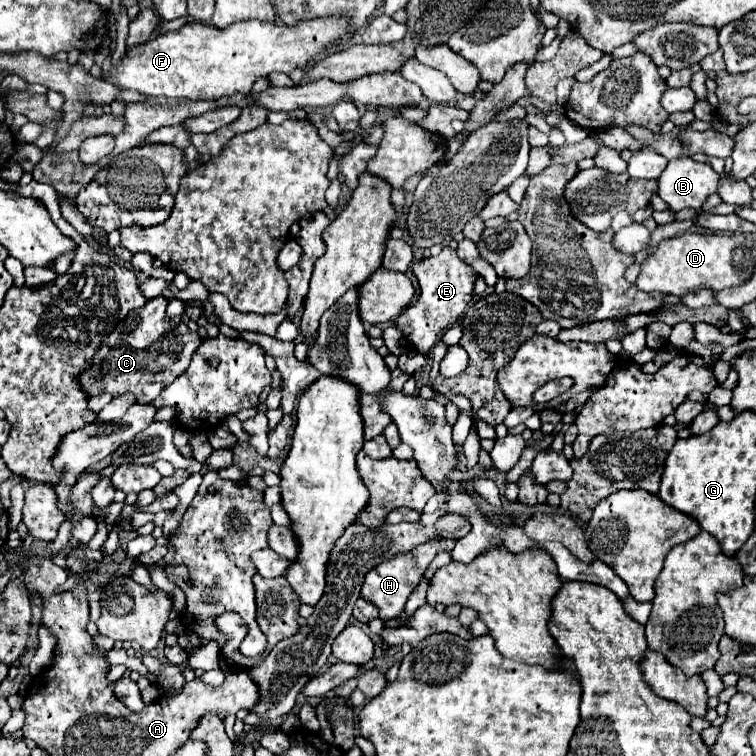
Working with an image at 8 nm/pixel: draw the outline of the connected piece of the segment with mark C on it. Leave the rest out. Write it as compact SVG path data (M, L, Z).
M158 295L146 301L136 323L122 321L114 329L114 333L106 337L94 357L94 365L84 371L80 379L88 395L106 391L118 397L132 391L138 397L138 403L150 403L160 395L164 385L170 385L176 375L188 369L192 353L198 349L202 339L198 337L198 333L190 331L186 323L172 323L166 317L168 303L170 299L166 295Z

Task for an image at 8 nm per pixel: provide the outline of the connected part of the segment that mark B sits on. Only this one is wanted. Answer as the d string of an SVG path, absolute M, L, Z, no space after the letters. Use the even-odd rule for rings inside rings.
M690 157L672 159L658 179L658 195L670 211L700 209L702 203L716 193L720 175L706 163L696 163Z

